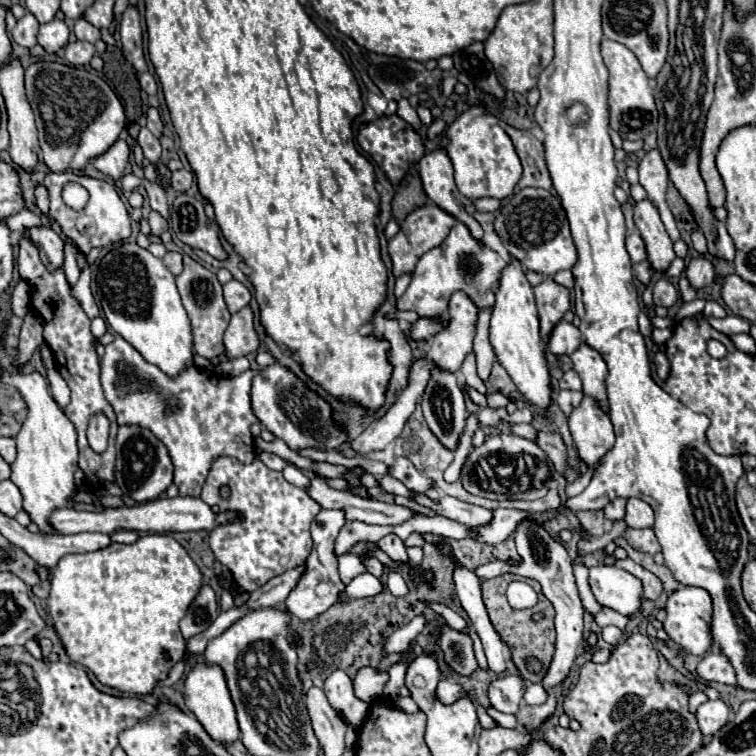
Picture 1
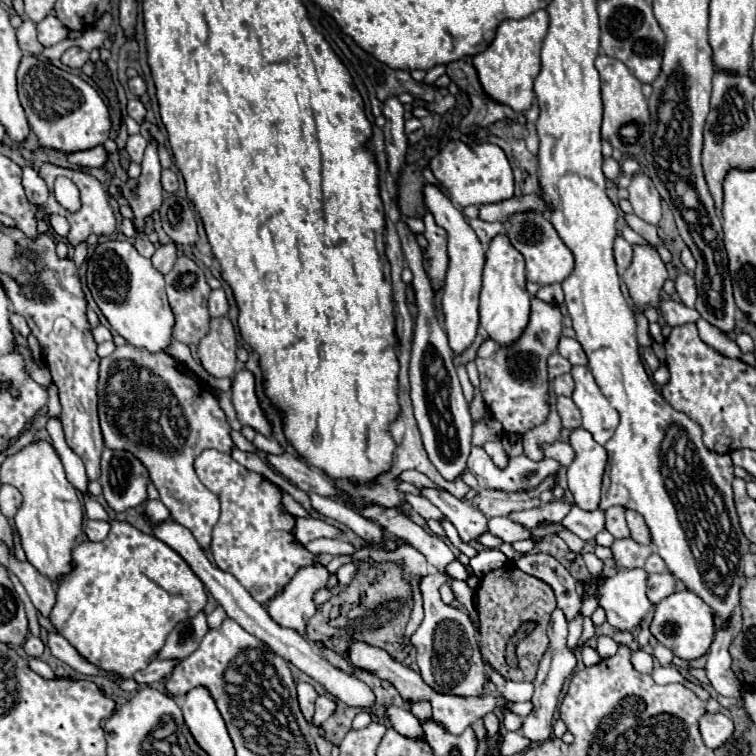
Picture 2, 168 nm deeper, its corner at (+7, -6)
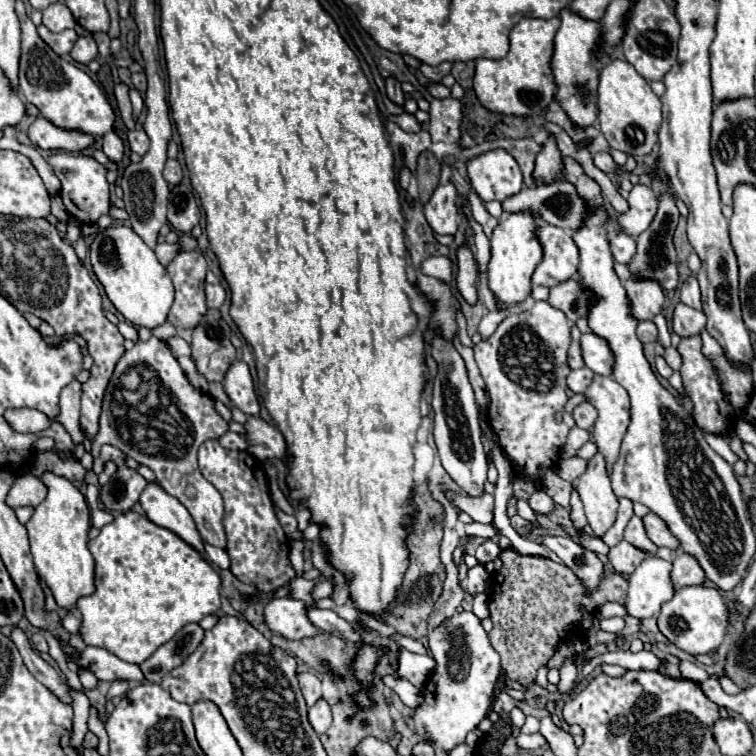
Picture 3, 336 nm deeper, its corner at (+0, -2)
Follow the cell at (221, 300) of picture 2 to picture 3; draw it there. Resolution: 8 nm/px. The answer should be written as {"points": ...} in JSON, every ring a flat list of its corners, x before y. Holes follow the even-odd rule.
{"points":[[207,285,205,293,207,293,207,305,211,309,219,309,223,305,223,301,225,301,225,289,221,285]]}

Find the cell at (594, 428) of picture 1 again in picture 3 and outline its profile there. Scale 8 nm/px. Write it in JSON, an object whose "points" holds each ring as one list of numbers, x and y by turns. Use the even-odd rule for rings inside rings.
{"points":[[599,451,589,459,587,469,575,481,575,487,585,505,585,515,591,529,597,537,601,537,613,525,619,503,611,489,605,457]]}

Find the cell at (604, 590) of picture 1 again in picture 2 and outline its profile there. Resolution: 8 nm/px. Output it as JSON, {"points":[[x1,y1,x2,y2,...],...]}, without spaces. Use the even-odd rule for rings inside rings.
{"points":[[620,569,600,587,598,603,604,607,608,623,620,631,632,631,654,607,646,597,648,573,644,569]]}

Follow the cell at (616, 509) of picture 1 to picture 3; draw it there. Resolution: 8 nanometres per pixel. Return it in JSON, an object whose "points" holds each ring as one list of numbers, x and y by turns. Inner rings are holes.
{"points":[[631,517,631,521,625,527,625,541,629,541,631,545,647,551,649,555,653,555,657,551,657,545,653,545,647,535,645,535,645,527,643,521,639,517]]}

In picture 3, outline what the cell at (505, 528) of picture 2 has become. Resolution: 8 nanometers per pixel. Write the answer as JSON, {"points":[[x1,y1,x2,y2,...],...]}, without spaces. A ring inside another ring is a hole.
{"points":[[539,535,537,541,551,549,563,561,563,565,567,565,579,579,583,579,587,589,595,589,599,585,603,577,603,563,593,551,585,549,583,545,569,537]]}

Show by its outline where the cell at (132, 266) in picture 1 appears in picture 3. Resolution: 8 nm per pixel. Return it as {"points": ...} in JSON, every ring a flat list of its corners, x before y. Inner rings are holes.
{"points":[[121,225,99,231,91,243,91,265,109,301,131,325,155,329,167,321,167,313,173,303,169,273,157,261,153,249,149,249,131,227]]}

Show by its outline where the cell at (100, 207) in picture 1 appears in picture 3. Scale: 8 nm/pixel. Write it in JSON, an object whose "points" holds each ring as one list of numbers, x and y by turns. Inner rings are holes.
{"points":[[55,153,47,159,47,163,53,167,55,175,61,179,61,199,67,207,69,215,79,219,81,223,95,223,101,215,109,213,111,201,109,201,109,183,105,181,105,167,99,165,93,157,85,155,71,155,71,153]]}

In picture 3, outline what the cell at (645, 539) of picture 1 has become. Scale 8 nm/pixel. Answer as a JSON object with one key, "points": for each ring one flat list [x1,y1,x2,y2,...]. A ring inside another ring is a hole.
{"points":[[621,541,619,545,611,547,611,551,609,551,607,557,609,557,609,561,611,561,611,565,613,565,613,569,615,569,617,573,621,573,621,575,631,575,631,573,635,571,635,567,637,567,643,559,647,559,649,555,647,555,645,551,633,547,631,543]]}

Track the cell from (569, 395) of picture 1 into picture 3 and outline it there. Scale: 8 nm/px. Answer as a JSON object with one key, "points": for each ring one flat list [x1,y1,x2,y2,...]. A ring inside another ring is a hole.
{"points":[[587,401,579,403,579,405,575,407,575,411,573,411,575,425,577,425,577,427,581,427,581,429,591,429,591,427,593,427,593,423,595,423,595,417,597,417,595,407,593,407,591,403,587,403]]}

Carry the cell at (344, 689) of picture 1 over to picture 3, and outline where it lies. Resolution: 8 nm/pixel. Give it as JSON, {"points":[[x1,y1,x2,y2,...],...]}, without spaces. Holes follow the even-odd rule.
{"points":[[319,699,313,707,309,707,309,723,321,735,331,725,331,707,325,699]]}

